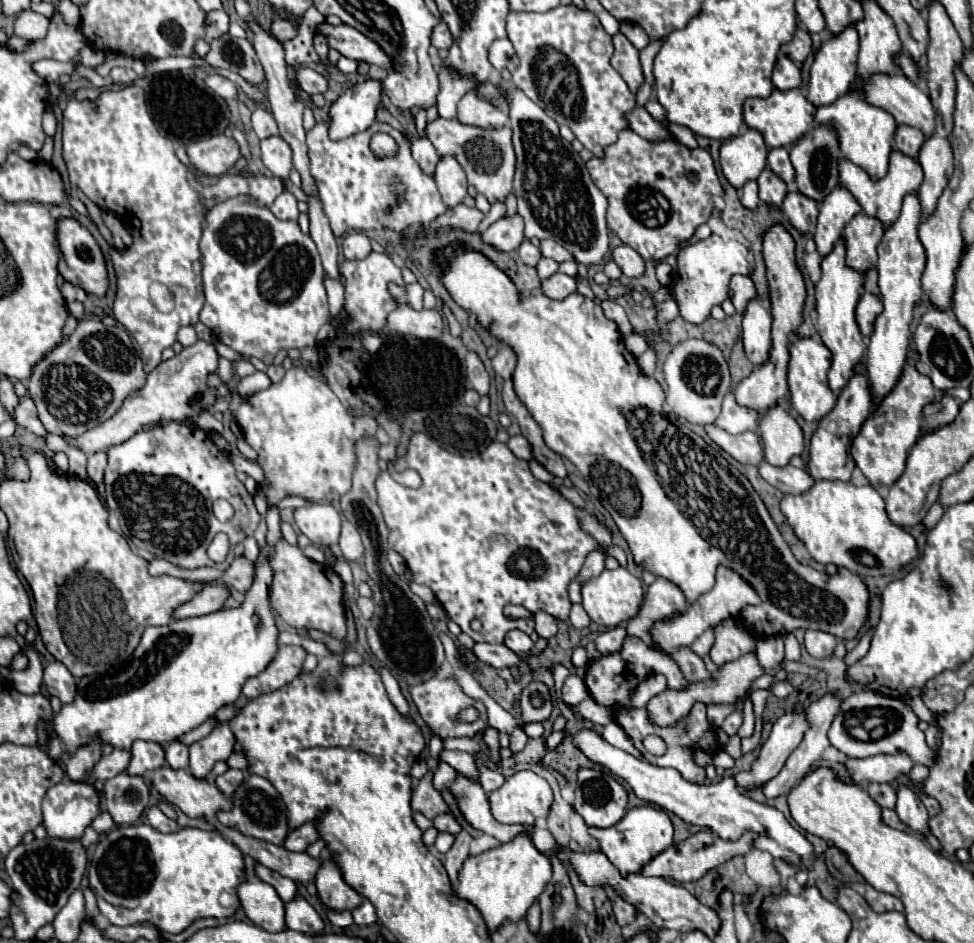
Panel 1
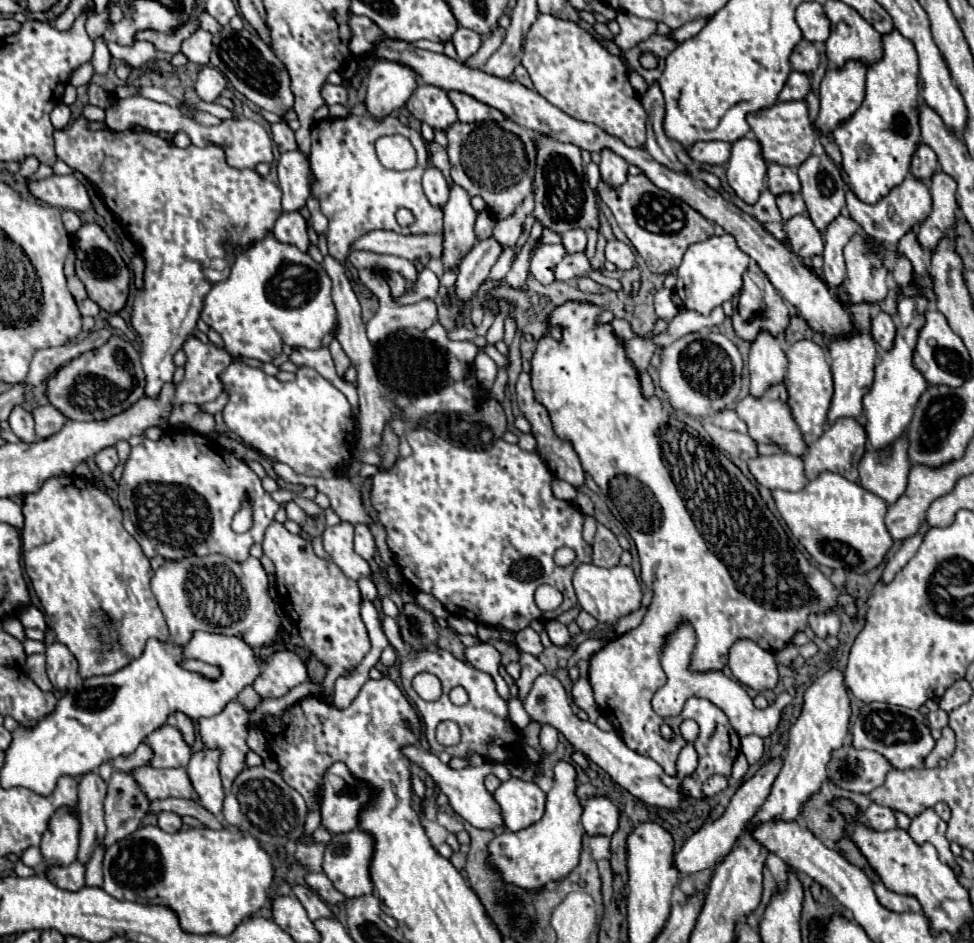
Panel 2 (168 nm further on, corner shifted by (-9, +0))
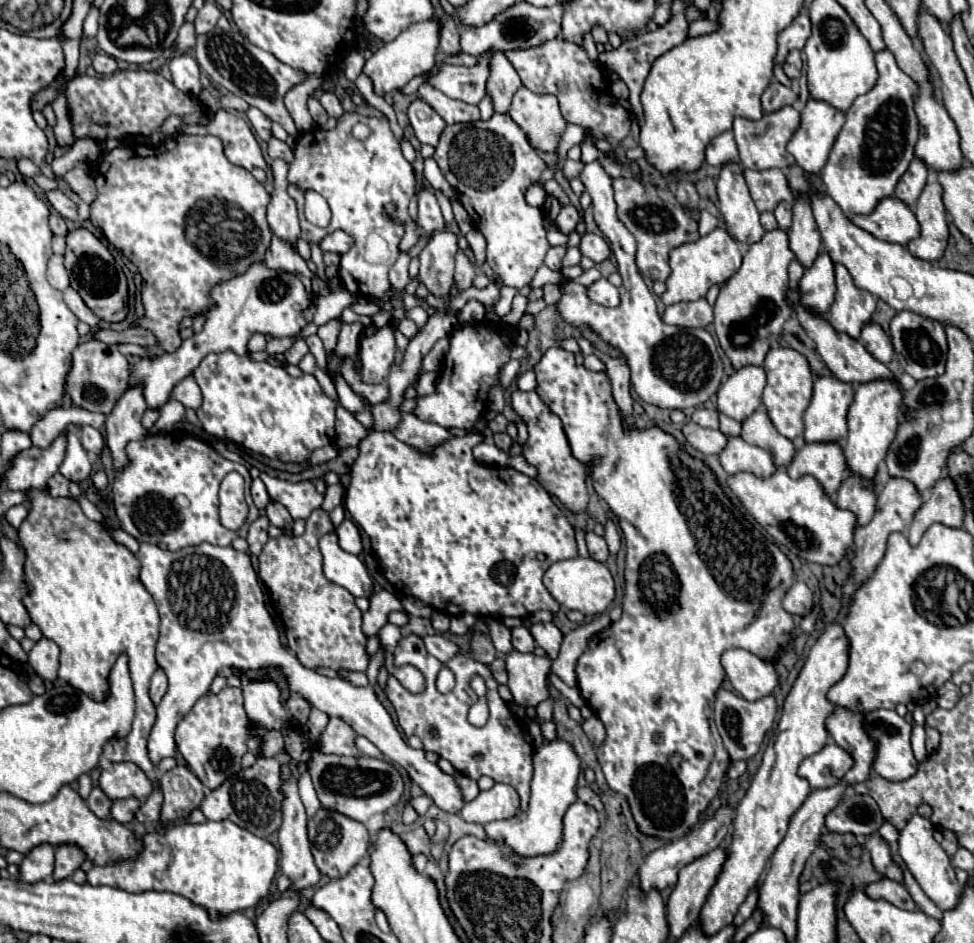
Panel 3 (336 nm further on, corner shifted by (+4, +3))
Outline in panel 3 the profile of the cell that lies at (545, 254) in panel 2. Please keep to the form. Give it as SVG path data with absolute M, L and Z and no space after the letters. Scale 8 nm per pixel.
M551 247L547 251L547 257L545 257L545 265L551 267L551 269L561 269L561 259L565 255L565 249L567 247Z

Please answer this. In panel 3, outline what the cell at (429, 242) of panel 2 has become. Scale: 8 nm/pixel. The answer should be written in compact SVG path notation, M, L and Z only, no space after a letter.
M335 231L327 237L323 237L323 241L319 241L321 251L331 251L331 253L337 253L337 255L347 253L347 249L351 249L351 245L353 245L351 235L343 233L343 231Z

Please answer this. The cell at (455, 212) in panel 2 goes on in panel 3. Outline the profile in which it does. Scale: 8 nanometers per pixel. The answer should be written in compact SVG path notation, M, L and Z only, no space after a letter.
M445 229L441 233L435 233L419 255L421 283L429 289L431 295L439 299L449 297L449 291L455 283L455 253L457 239L449 229Z

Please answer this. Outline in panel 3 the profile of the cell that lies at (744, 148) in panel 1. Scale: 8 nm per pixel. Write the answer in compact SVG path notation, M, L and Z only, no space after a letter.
M727 163L717 179L719 213L729 235L741 243L761 241L765 229L759 223L759 211L751 201L743 181L743 169L737 163Z

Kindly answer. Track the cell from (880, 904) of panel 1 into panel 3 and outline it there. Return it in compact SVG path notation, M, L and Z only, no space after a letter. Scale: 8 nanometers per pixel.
M881 879L877 883L871 883L865 889L865 893L871 899L885 899L885 901L897 905L899 909L907 909L907 911L915 911L917 909L917 905L911 899L911 895L905 889L905 885L901 885L899 881L893 881L893 879Z

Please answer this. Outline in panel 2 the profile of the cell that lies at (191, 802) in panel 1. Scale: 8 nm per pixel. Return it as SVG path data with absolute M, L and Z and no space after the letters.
M140 766L132 772L132 776L136 778L136 782L142 786L142 790L146 792L146 796L150 800L164 800L164 798L190 798L190 800L196 800L196 796L192 796L192 782L188 780L188 772L184 772L184 768L158 770L158 768L152 768L152 766Z

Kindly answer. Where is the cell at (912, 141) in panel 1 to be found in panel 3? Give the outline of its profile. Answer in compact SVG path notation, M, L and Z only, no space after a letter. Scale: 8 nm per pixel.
M913 159L909 169L895 187L895 197L899 197L899 201L903 201L907 207L913 207L925 183L927 183L927 167L919 159Z

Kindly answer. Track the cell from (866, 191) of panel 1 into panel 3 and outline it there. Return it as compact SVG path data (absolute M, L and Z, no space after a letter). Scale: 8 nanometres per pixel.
M895 197L883 199L871 215L855 215L853 223L875 235L877 239L907 245L919 237L919 223L913 211Z

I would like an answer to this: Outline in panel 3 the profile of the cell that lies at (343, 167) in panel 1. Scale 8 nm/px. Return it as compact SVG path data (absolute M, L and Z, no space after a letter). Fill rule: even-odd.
M345 113L341 121L337 123L335 129L323 131L323 129L313 129L307 133L301 133L295 145L295 161L289 165L289 175L287 175L289 187L287 193L291 199L295 199L297 209L299 209L299 221L301 221L301 239L317 243L325 235L341 229L349 233L355 241L355 245L345 253L347 265L339 269L339 281L341 285L353 293L353 295L363 295L369 297L381 311L391 311L393 319L389 327L379 329L371 336L365 336L359 343L359 375L363 383L375 385L383 383L385 377L389 375L391 365L395 363L397 349L395 349L395 327L399 325L401 319L411 319L415 321L417 327L423 327L427 323L427 313L423 307L413 307L405 309L403 307L403 295L397 293L383 301L383 297L393 289L387 271L399 257L399 241L403 237L403 223L409 219L407 205L415 189L415 171L411 163L403 157L401 145L395 139L387 119L377 119L377 117L361 117L359 113ZM365 121L371 129L371 135L367 141L357 141L351 135L351 129L355 123ZM303 189L313 189L321 193L329 207L331 207L331 223L329 227L321 229L315 225L309 225L309 221L303 217ZM393 203L397 213L397 221L389 221L385 215L385 205Z

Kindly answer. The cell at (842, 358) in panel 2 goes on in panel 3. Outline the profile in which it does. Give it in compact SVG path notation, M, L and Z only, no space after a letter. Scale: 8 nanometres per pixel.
M815 377L813 399L803 415L805 443L841 443L847 437L847 409L853 387L837 377Z

